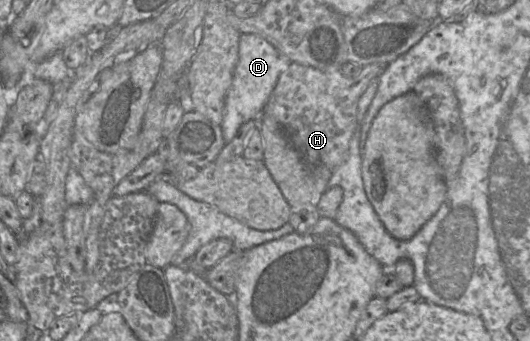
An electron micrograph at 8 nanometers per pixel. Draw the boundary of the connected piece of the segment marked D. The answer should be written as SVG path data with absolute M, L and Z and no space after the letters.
M241 34L239 39L238 62L234 70L232 84L227 92L224 117L221 126L225 143L230 142L242 124L258 119L277 83L291 60L277 50L263 37L253 34Z

